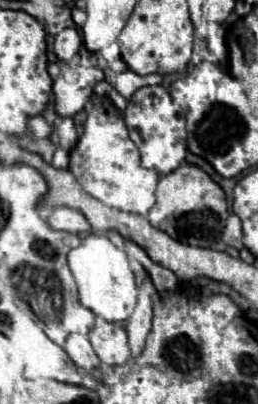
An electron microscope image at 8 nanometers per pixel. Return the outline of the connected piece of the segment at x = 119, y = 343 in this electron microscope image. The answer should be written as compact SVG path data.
M96 319L96 325L88 333L88 337L96 355L106 365L120 365L130 355L126 331L116 323Z

